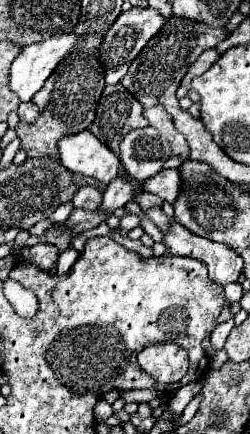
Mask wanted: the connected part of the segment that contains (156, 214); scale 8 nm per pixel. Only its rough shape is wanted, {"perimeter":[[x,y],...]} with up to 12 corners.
{"perimeter":[[151,208],[145,216],[161,230],[171,226],[171,218],[161,208]]}

